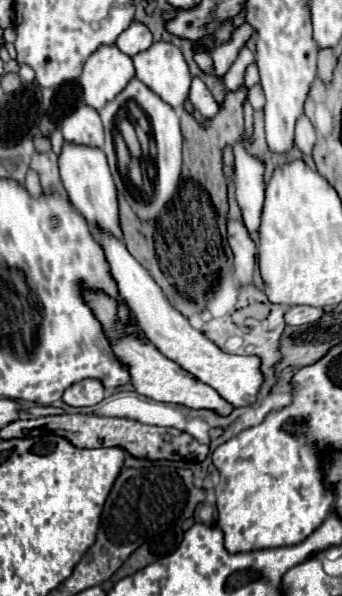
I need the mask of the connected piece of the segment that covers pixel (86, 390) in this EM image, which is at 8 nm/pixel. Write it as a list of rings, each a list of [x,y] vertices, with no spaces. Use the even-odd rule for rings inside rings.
[[[82,379],[70,385],[62,399],[72,407],[92,407],[104,399],[104,387],[98,379]]]

